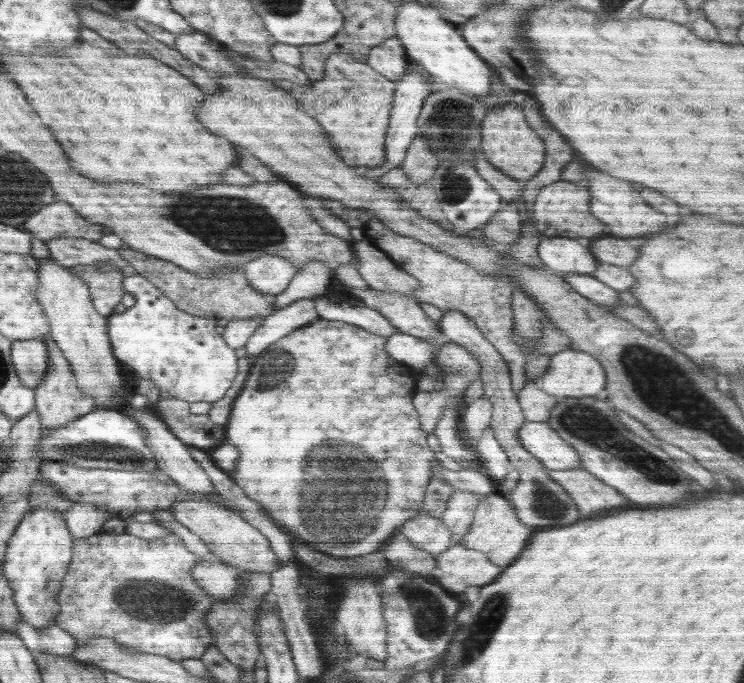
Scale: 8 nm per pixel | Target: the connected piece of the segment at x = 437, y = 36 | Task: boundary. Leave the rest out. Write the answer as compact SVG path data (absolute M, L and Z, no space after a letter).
M409 1L405 2L398 10L394 19L394 28L395 28L395 35L402 41L403 47L405 48L405 52L407 53L408 58L410 60L417 60L417 64L421 64L425 70L431 74L432 77L437 78L442 82L443 86L452 86L454 88L459 88L462 91L466 91L468 93L472 93L476 96L486 96L491 91L491 80L493 78L490 78L490 76L498 76L498 74L494 74L496 72L495 68L492 68L492 66L488 66L486 62L482 62L483 58L470 46L467 44L466 39L463 37L463 35L458 34L458 30L456 29L456 25L453 23L450 23L448 21L445 21L441 18L438 11L431 6L422 6L420 3L417 3L416 1Z

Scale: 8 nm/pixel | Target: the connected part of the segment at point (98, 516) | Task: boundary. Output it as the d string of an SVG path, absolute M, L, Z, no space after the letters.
M74 503L63 517L73 538L79 539L101 532L104 522L114 514L94 503Z

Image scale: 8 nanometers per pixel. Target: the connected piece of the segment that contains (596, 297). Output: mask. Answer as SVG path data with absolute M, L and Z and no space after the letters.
M559 273L559 277L567 282L578 294L589 298L600 305L612 306L622 303L618 298L618 291L600 282L593 275L578 273Z

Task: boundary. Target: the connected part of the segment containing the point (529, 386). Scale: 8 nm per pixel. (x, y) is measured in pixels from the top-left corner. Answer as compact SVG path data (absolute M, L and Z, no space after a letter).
M539 381L527 382L518 394L517 401L521 406L526 421L546 423L549 412L557 403L554 396L544 392Z

